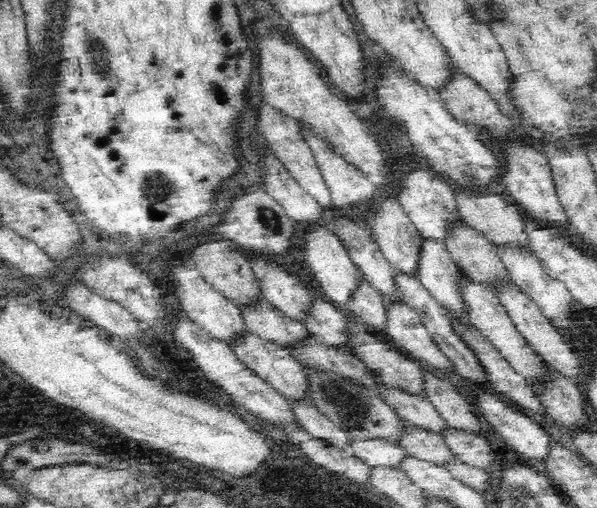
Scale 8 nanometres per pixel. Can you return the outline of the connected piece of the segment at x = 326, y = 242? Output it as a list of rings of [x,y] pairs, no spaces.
[[[319,227],[317,230],[305,234],[310,235],[305,236],[307,245],[305,246],[304,258],[317,281],[321,283],[327,302],[343,313],[349,312],[352,309],[352,300],[356,292],[362,286],[369,286],[365,275],[363,275],[359,266],[353,263],[353,259],[344,243],[331,230]]]

